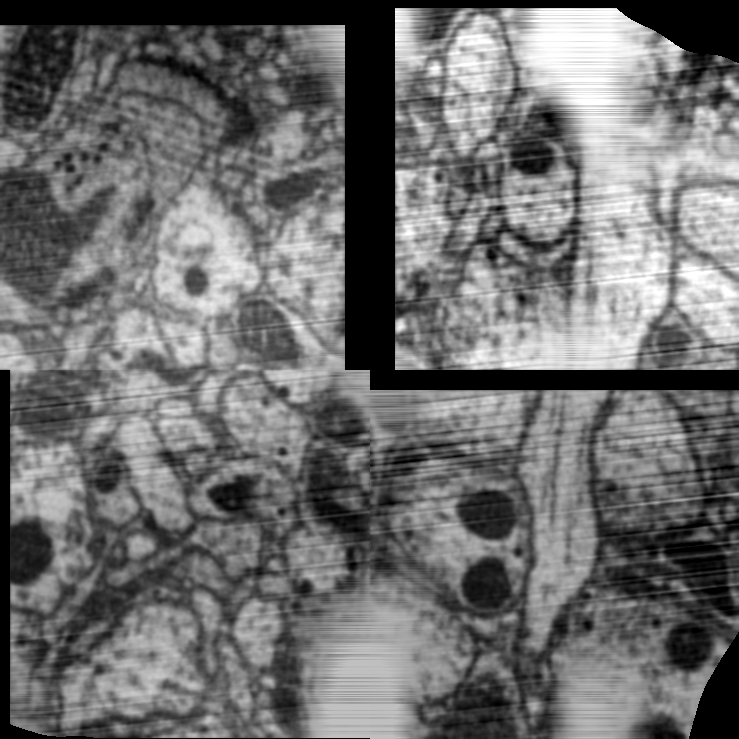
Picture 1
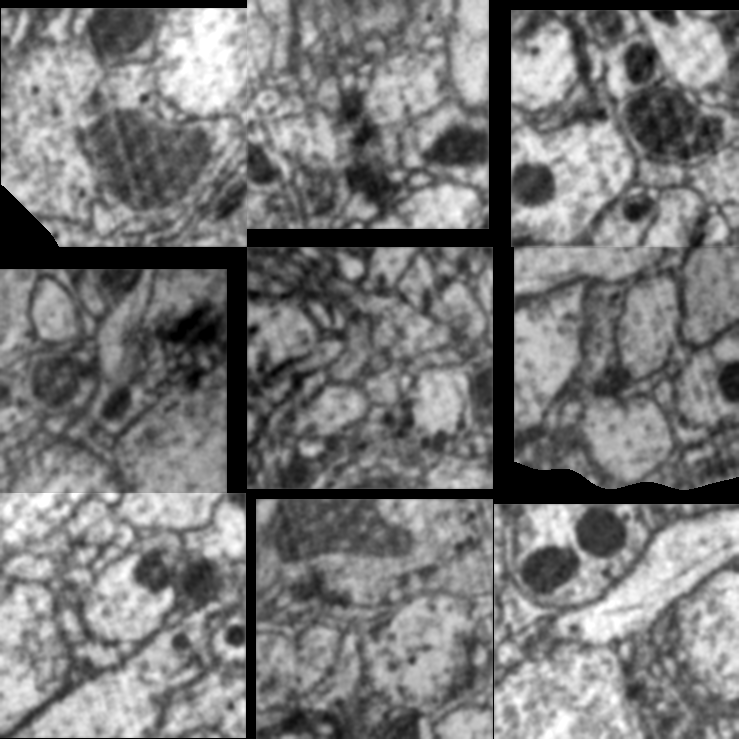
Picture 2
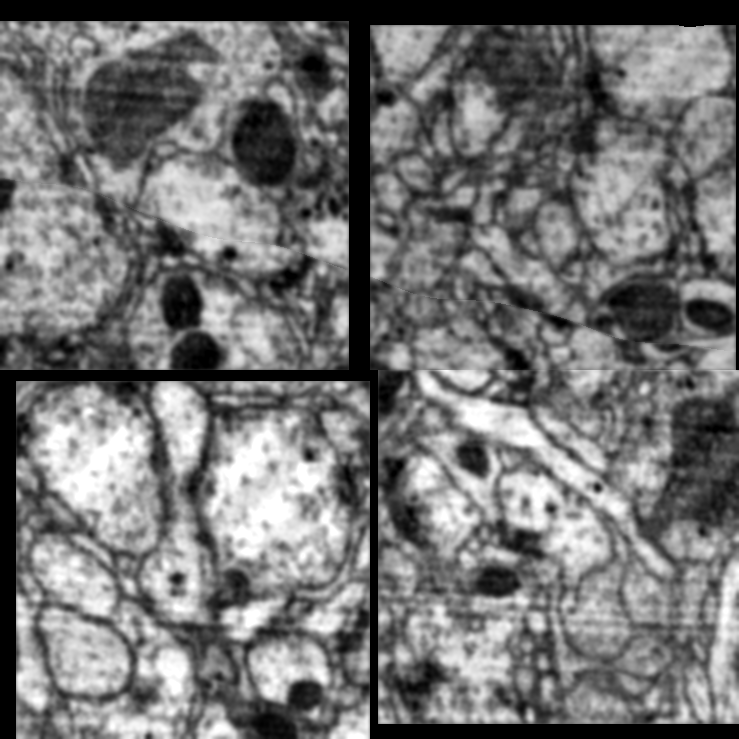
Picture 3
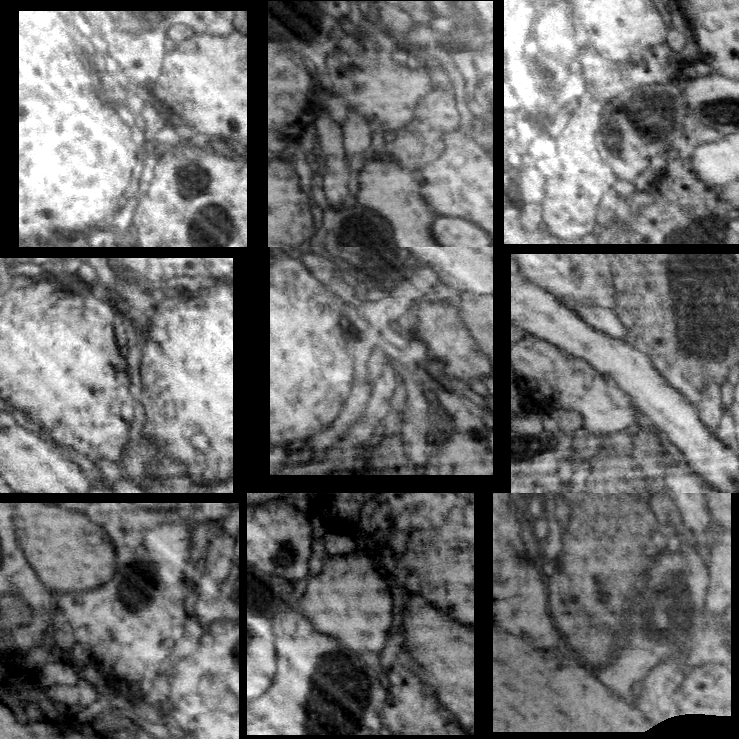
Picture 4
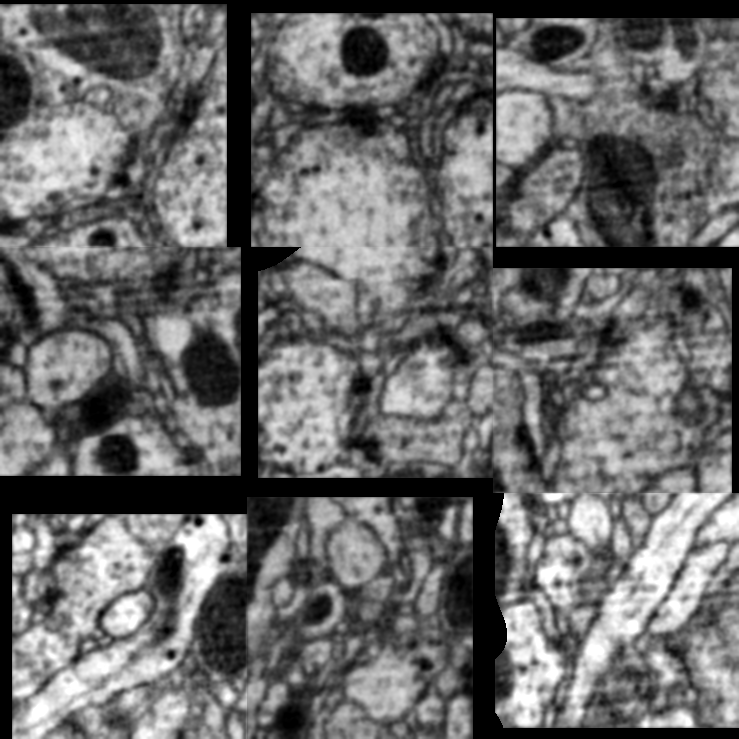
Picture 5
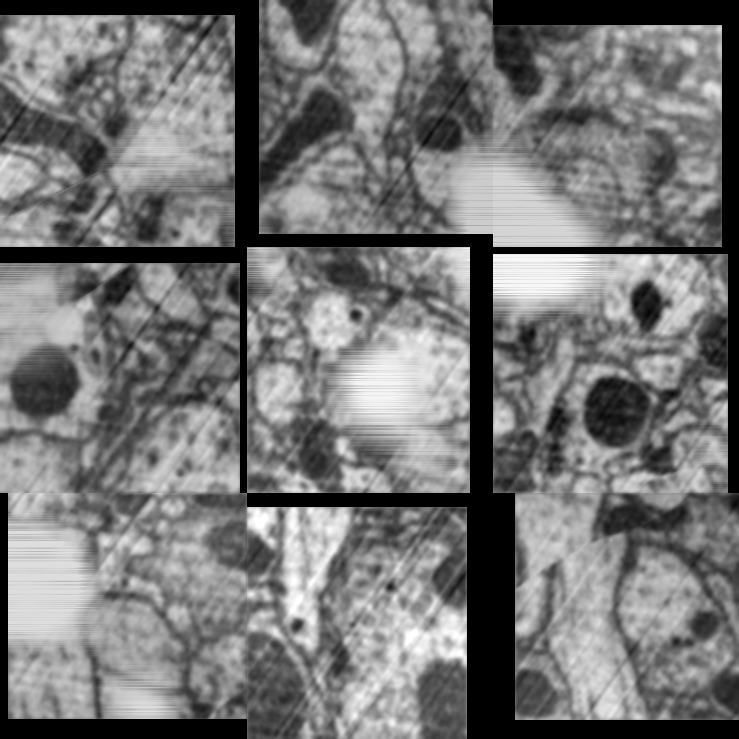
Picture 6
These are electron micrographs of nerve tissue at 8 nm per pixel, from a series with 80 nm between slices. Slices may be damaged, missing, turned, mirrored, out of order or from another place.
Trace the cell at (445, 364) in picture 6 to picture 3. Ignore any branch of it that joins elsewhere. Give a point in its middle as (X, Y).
(200, 206)

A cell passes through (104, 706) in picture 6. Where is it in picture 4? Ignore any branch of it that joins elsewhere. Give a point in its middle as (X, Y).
(42, 470)

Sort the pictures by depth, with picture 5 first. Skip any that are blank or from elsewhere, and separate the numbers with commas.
5, 4, 3, 2, 1, 6

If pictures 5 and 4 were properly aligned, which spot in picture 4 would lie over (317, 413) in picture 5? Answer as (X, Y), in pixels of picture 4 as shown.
(727, 26)

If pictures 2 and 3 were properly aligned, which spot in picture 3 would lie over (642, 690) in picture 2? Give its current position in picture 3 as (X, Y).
(32, 334)

